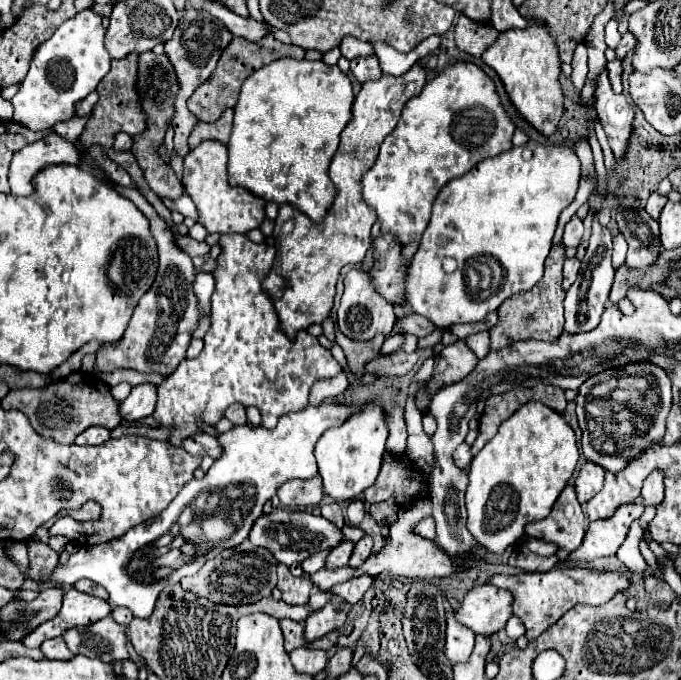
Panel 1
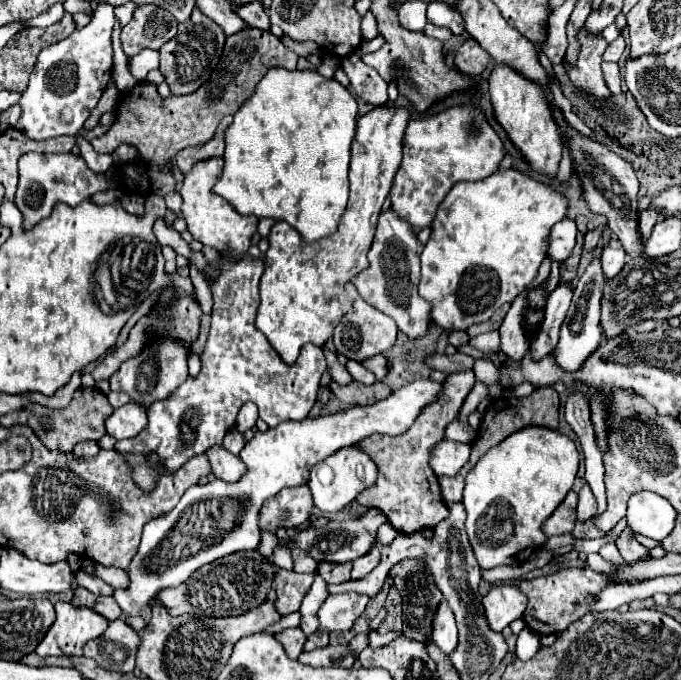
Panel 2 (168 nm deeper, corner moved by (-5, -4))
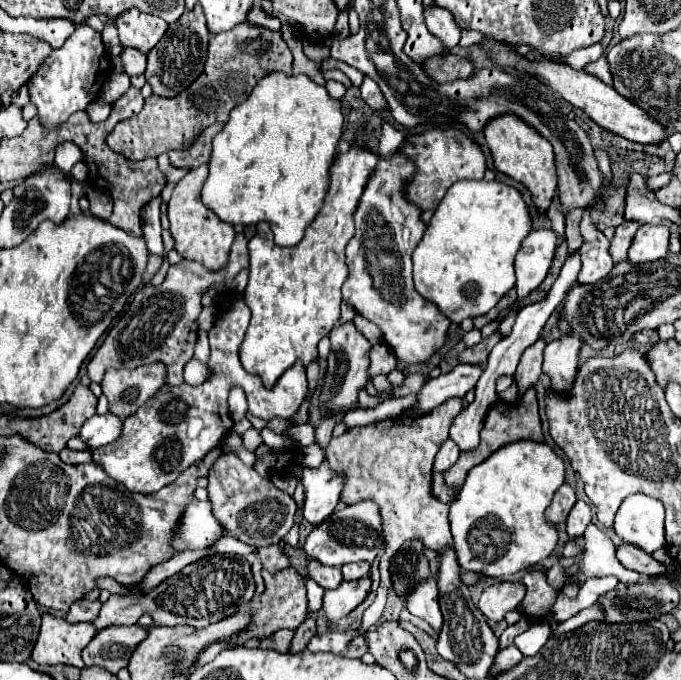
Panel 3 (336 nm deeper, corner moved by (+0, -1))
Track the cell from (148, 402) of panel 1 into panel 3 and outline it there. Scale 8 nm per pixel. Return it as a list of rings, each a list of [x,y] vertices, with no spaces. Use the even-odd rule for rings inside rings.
[[[111,412],[103,414],[103,416],[95,414],[81,426],[79,438],[87,444],[87,450],[93,452],[93,450],[117,440],[121,436],[121,424],[123,424],[123,420],[113,416]]]

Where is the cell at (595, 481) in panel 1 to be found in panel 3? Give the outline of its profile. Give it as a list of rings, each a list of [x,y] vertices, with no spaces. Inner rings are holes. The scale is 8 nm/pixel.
[[[579,500],[567,516],[567,534],[569,534],[569,538],[581,538],[589,522],[591,522],[591,510],[585,502]]]

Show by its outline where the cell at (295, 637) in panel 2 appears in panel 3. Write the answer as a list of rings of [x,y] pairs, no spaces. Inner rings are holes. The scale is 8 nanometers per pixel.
[[[279,630],[279,632],[275,632],[273,636],[261,640],[259,648],[271,648],[271,650],[277,650],[277,652],[285,654],[285,652],[289,650],[291,640],[293,640],[293,632],[291,632],[291,630]]]

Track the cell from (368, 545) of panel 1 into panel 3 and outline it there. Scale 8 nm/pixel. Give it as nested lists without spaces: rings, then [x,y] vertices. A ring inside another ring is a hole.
[[[357,562],[357,564],[345,564],[341,566],[343,580],[359,580],[369,576],[369,564],[367,562]]]

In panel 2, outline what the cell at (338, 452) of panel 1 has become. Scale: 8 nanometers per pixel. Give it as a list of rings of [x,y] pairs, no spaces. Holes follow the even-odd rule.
[[[350,445],[350,447],[338,449],[334,455],[314,465],[308,487],[312,491],[314,505],[322,513],[336,513],[344,509],[348,503],[352,503],[358,497],[358,493],[362,493],[366,487],[372,487],[376,483],[376,477],[378,477],[378,467],[370,459],[370,455],[366,455],[358,445]]]

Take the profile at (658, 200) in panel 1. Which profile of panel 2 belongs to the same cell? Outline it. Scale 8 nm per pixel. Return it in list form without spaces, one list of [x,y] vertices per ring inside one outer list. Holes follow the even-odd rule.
[[[650,207],[650,209],[646,209],[646,211],[640,213],[640,233],[642,233],[642,239],[644,241],[650,237],[650,231],[654,227],[654,223],[658,221],[658,215],[660,213],[654,211],[654,207]]]

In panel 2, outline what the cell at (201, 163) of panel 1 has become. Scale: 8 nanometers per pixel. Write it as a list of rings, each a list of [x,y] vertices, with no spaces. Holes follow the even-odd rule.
[[[222,157],[204,159],[204,161],[198,161],[184,175],[184,181],[182,181],[182,187],[180,187],[180,193],[182,193],[182,199],[184,199],[182,213],[184,213],[184,219],[188,223],[188,231],[194,235],[196,241],[210,245],[210,247],[218,249],[220,253],[230,251],[234,257],[240,257],[250,247],[250,239],[258,229],[258,217],[238,215],[238,211],[234,211],[234,207],[230,207],[230,203],[226,203],[226,199],[222,199],[220,195],[214,195],[212,187],[220,179],[222,167],[224,167]]]

